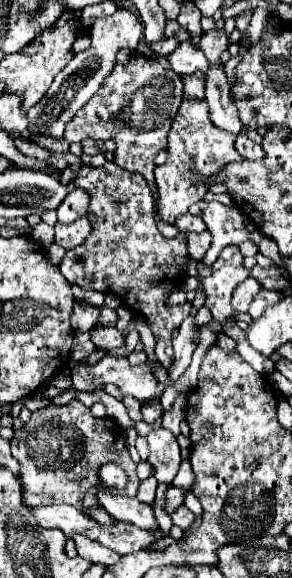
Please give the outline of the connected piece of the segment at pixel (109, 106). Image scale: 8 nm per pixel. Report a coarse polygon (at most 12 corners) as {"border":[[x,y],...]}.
{"border":[[118,52],[108,80],[66,124],[66,142],[114,140],[114,164],[158,198],[182,82],[144,84],[144,56]]}

